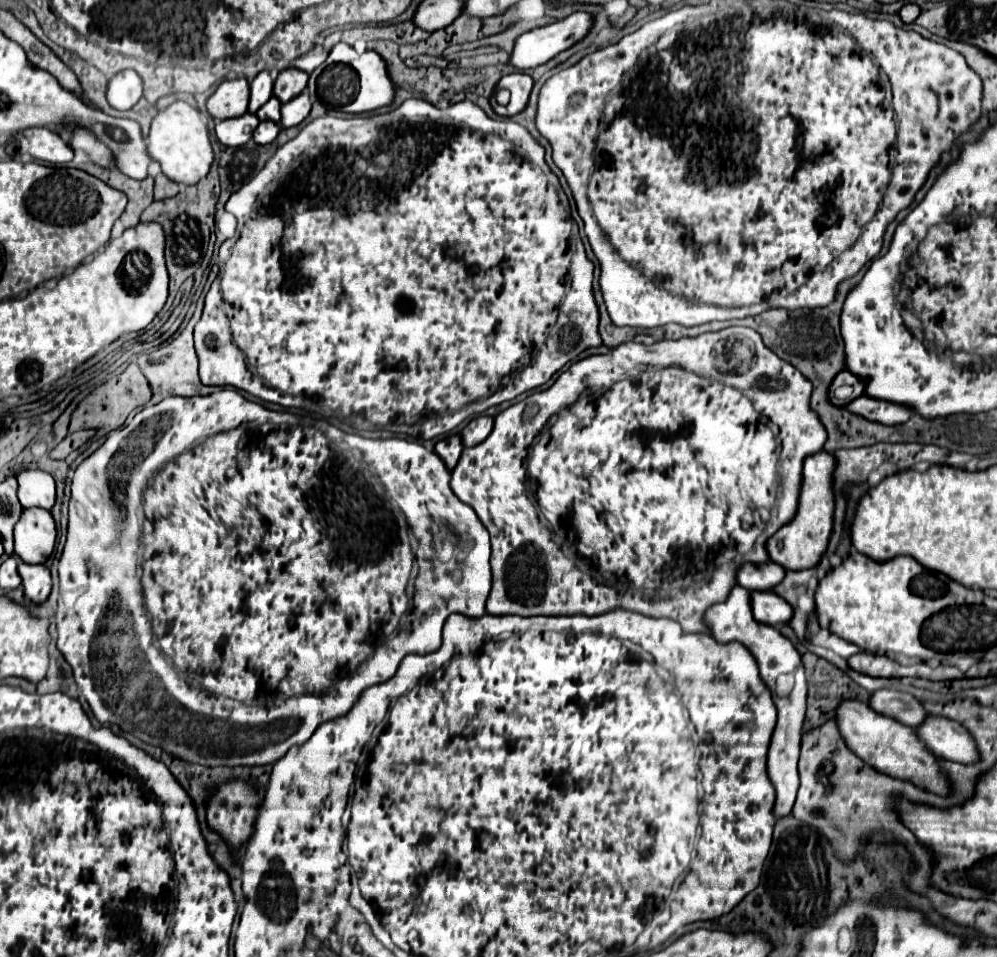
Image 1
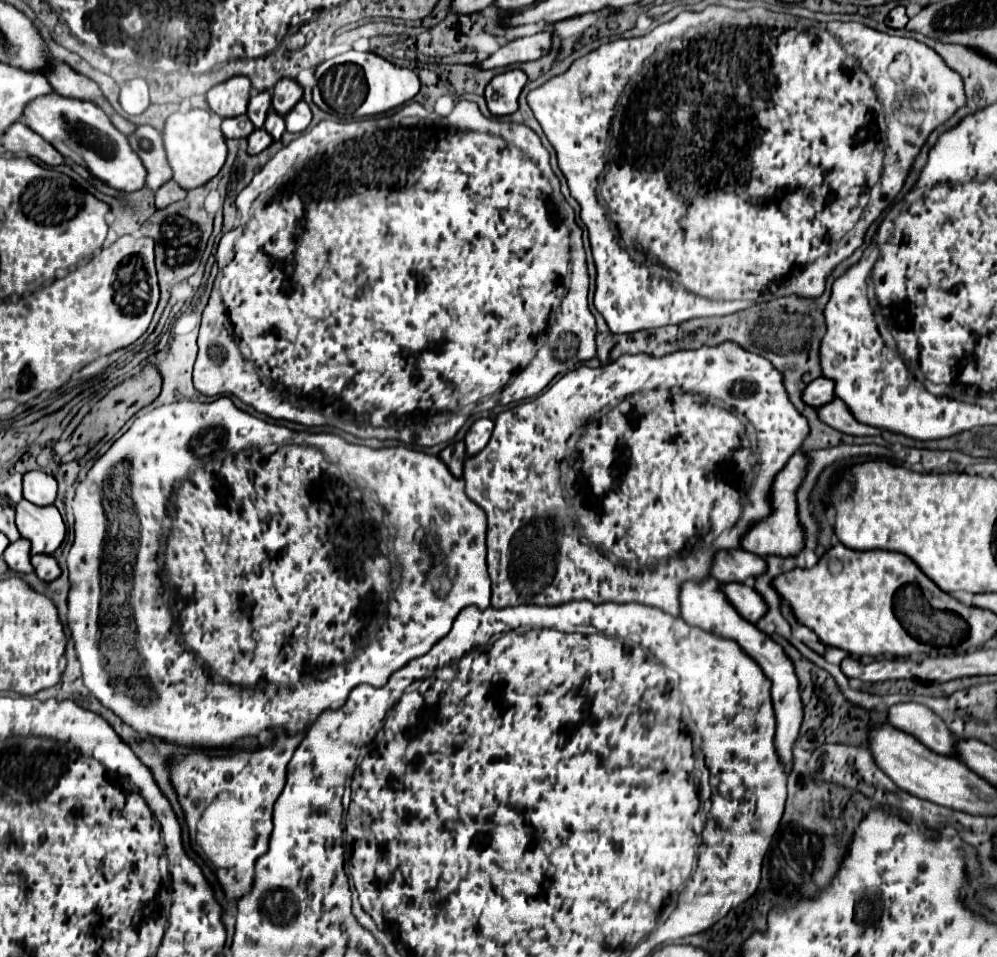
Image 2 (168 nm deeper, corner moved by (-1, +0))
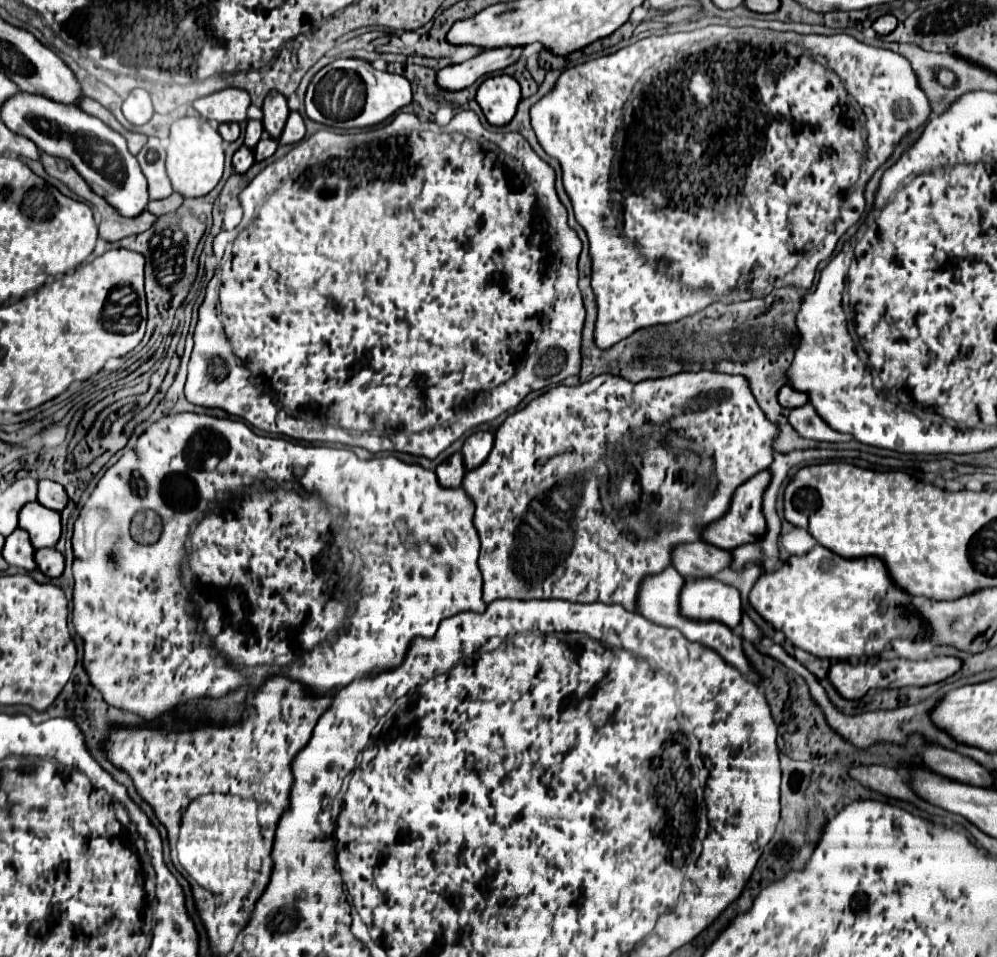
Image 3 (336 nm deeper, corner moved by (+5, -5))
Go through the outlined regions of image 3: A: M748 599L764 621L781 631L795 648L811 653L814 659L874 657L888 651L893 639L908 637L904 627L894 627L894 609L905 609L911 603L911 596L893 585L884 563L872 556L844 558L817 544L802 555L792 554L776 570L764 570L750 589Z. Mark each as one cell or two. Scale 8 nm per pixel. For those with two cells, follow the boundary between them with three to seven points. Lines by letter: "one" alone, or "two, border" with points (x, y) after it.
A: one

